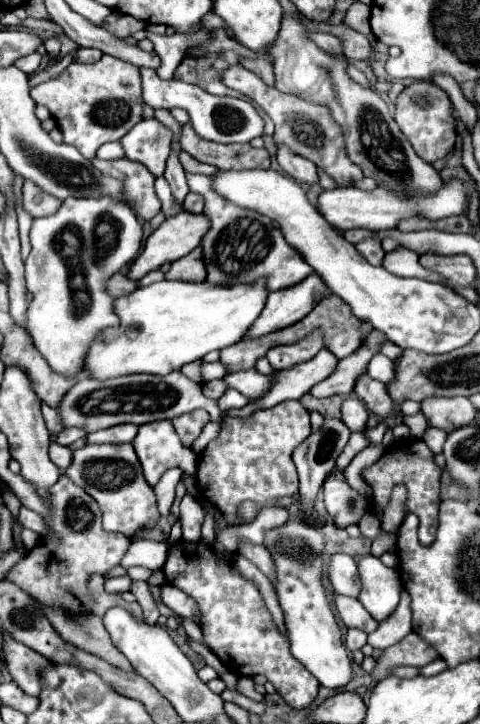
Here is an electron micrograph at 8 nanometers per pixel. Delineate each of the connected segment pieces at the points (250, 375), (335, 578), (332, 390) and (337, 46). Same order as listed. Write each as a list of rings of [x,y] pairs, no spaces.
[[[242,370],[242,372],[236,372],[236,374],[228,374],[224,376],[224,382],[230,386],[230,388],[236,388],[242,396],[246,396],[248,400],[256,400],[256,398],[262,398],[264,392],[268,392],[274,376],[278,372],[272,372],[272,374],[260,374],[258,370]]]
[[[332,554],[328,564],[328,580],[336,594],[356,598],[360,592],[360,576],[356,560],[346,554]]]
[[[372,330],[362,342],[362,346],[348,358],[342,358],[336,366],[336,372],[324,382],[320,382],[318,386],[314,386],[310,394],[316,398],[326,398],[334,394],[352,394],[354,384],[358,382],[358,376],[366,374],[366,362],[370,362],[370,358],[380,352],[380,346],[384,342],[386,342],[384,332]]]
[[[316,32],[316,34],[310,34],[312,40],[322,48],[326,50],[328,54],[336,54],[336,56],[342,56],[342,40],[334,34],[326,34],[326,32]]]

